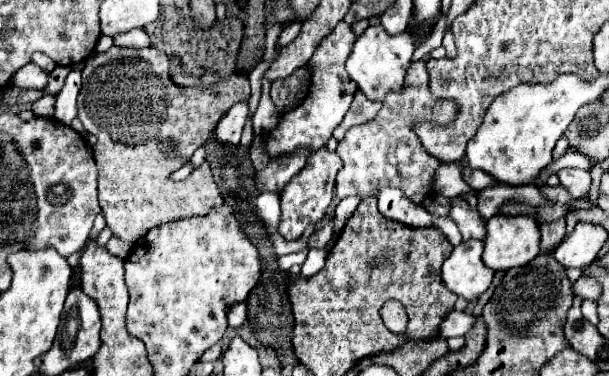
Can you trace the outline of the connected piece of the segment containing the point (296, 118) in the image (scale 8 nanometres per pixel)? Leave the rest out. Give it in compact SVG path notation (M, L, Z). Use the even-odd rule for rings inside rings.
M338 22L338 26L332 30L332 34L326 36L322 40L322 44L316 48L314 56L310 58L312 84L310 84L310 92L308 92L306 100L298 108L282 114L276 130L266 134L266 138L264 138L268 154L272 158L288 154L298 146L310 148L312 152L322 148L328 142L328 138L332 136L334 128L342 122L344 114L350 108L354 92L356 92L356 82L348 76L348 72L344 68L344 64L348 60L348 52L352 52L354 40L356 40L356 36L352 32L352 26L348 26L346 22Z

